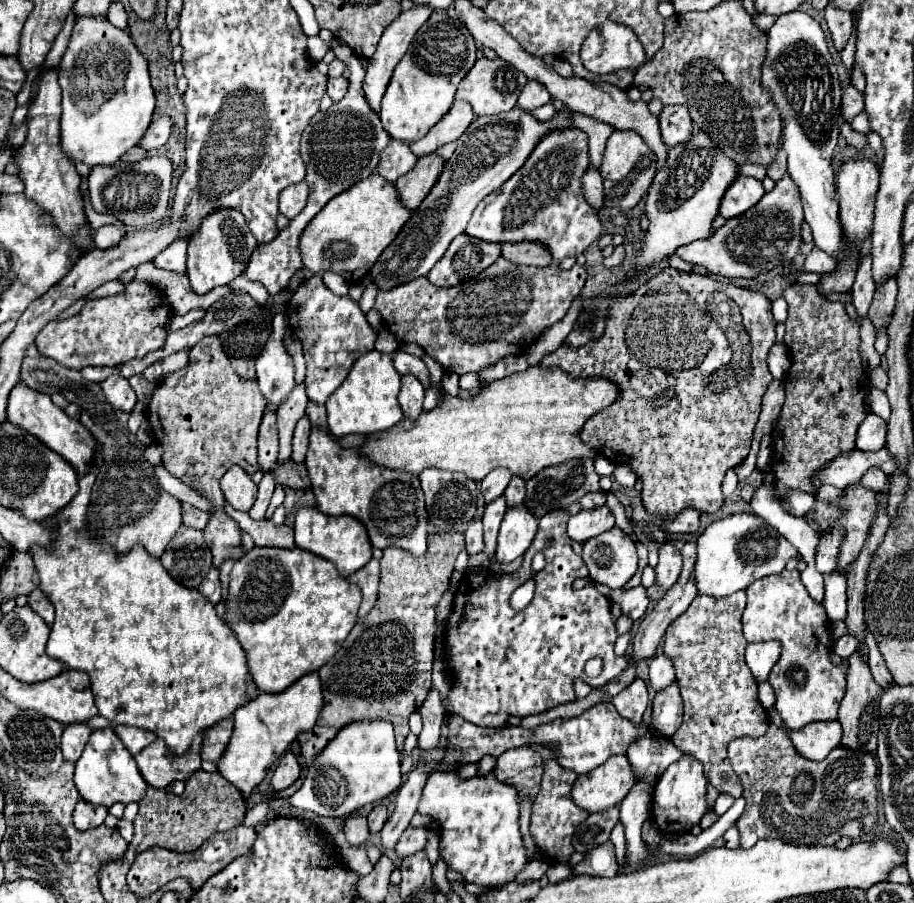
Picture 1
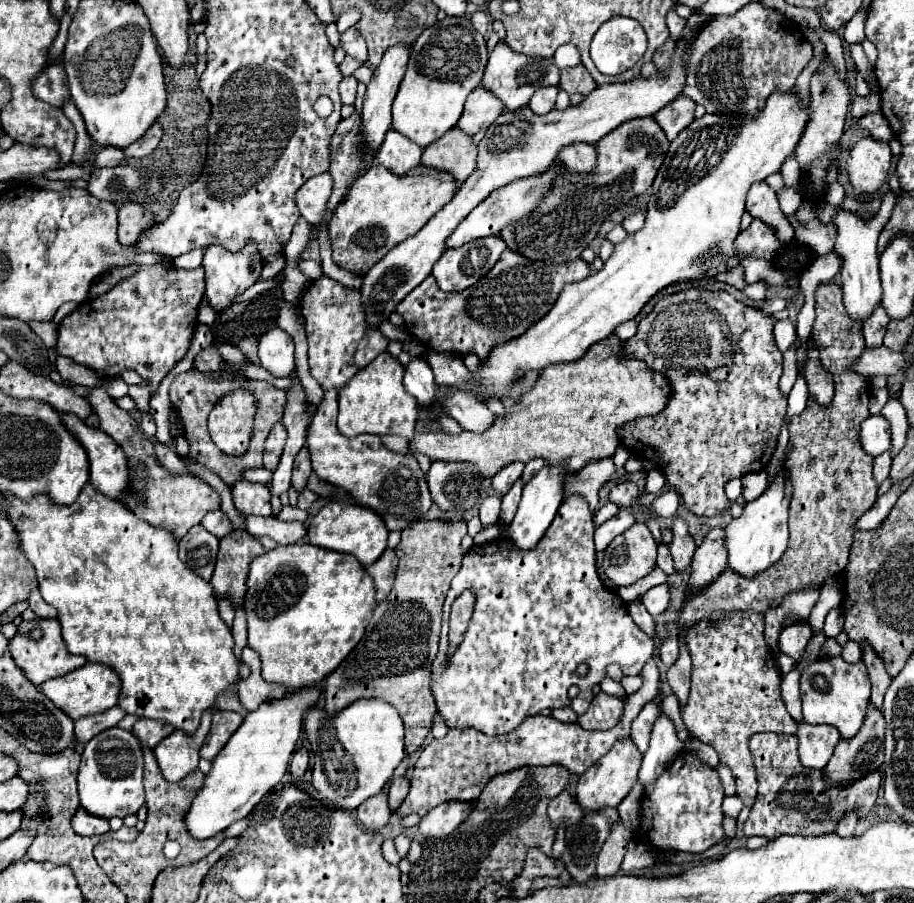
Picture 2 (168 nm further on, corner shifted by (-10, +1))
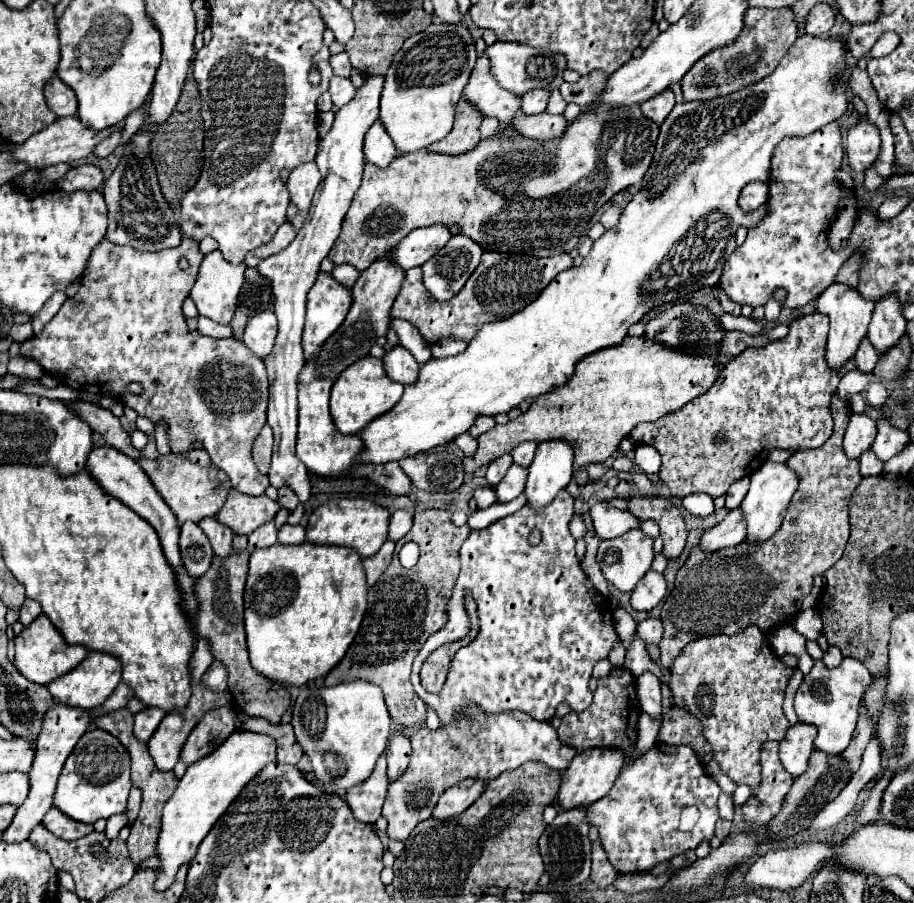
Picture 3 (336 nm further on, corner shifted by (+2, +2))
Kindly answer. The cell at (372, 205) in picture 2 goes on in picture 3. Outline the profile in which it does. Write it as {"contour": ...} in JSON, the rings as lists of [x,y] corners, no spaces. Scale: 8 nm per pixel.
{"contour":[[[636,104],[620,108],[600,106],[590,112],[580,112],[568,122],[566,132],[550,142],[530,138],[506,140],[502,134],[494,134],[480,140],[472,150],[456,156],[420,150],[396,156],[386,168],[366,164],[362,184],[354,194],[352,206],[342,222],[342,232],[328,258],[334,264],[352,264],[362,272],[406,234],[434,224],[448,226],[452,234],[460,232],[472,238],[488,252],[518,252],[532,256],[570,252],[586,234],[584,222],[588,222],[614,194],[644,178],[652,162],[658,130],[660,128],[646,118]]]}

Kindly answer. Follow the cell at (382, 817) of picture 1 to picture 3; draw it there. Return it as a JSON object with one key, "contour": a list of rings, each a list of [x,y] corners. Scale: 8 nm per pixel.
{"contour":[[[396,730],[390,736],[388,750],[386,750],[386,756],[388,756],[388,780],[390,782],[396,780],[396,776],[400,776],[400,772],[404,772],[404,768],[408,766],[410,754],[412,754],[410,738],[406,736],[406,732]]]}

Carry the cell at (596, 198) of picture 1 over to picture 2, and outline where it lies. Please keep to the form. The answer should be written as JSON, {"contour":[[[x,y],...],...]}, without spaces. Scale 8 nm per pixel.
{"contour":[[[570,145],[564,153],[560,153],[560,161],[564,161],[570,171],[588,175],[596,169],[596,149],[594,145]]]}

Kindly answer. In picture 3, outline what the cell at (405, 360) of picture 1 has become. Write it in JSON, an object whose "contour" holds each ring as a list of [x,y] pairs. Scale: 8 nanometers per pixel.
{"contour":[[[478,416],[476,418],[476,424],[468,430],[474,438],[478,438],[478,436],[482,436],[484,432],[488,432],[492,426],[496,426],[496,422],[494,422],[494,418],[492,416]]]}

